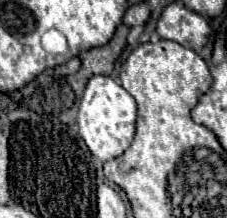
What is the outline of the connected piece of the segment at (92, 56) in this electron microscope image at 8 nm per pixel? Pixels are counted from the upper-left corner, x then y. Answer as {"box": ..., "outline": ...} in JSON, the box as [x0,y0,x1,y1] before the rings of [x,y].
{"box":[81,26,129,76],"outline":[[[119,26],[115,36],[103,46],[103,48],[93,48],[81,54],[81,68],[87,76],[95,76],[95,74],[111,74],[113,72],[113,64],[119,56],[119,52],[125,46],[125,38],[129,34],[127,26]]]}

